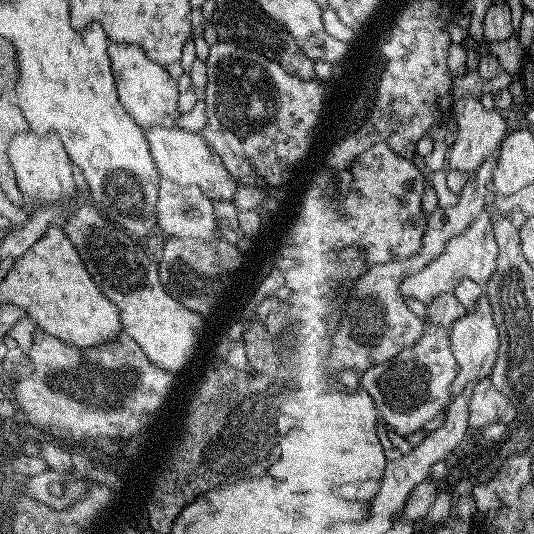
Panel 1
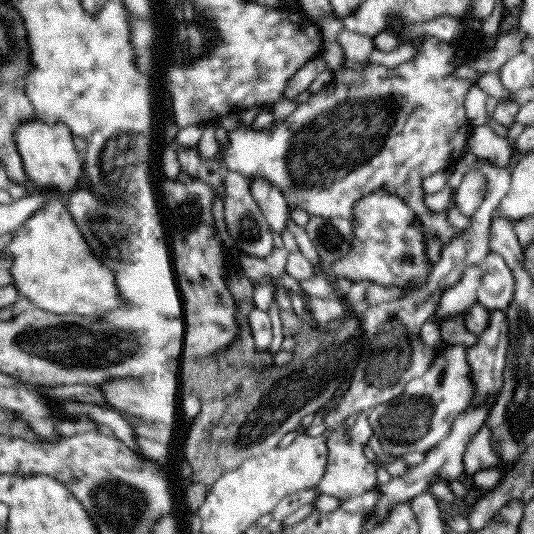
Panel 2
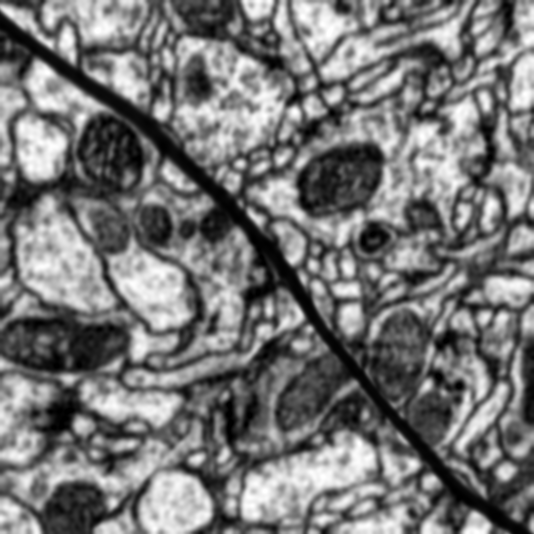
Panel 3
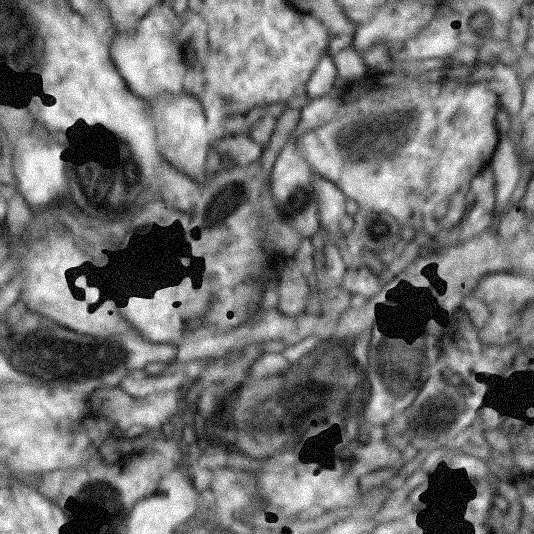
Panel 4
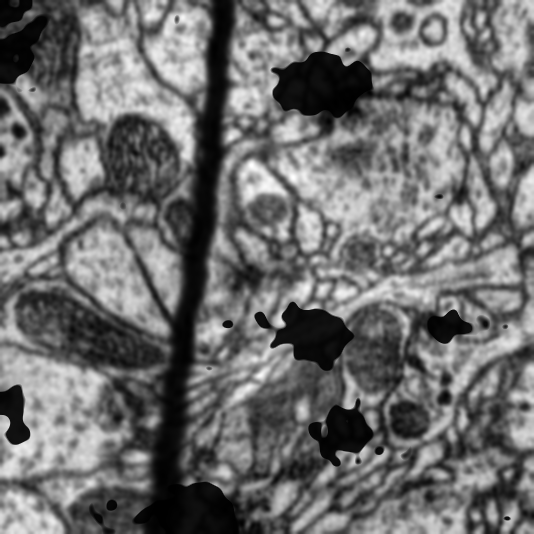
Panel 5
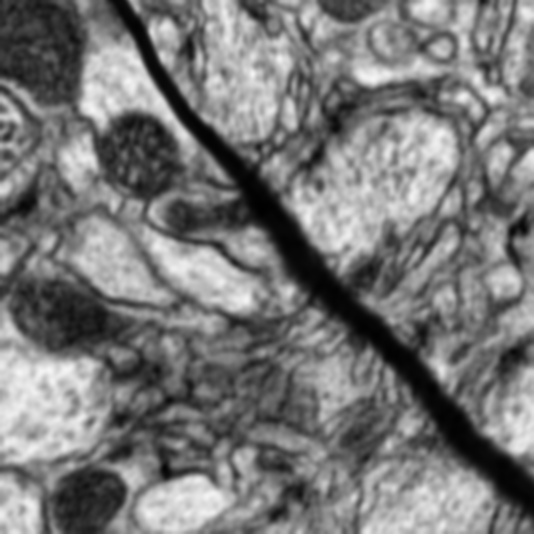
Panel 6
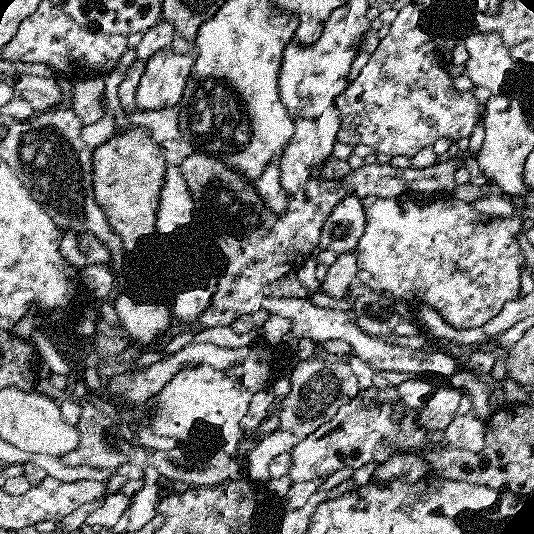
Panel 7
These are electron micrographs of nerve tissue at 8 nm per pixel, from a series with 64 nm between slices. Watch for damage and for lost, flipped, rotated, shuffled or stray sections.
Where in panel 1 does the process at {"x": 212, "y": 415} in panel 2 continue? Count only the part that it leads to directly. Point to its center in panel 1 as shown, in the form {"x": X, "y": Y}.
{"x": 223, "y": 423}

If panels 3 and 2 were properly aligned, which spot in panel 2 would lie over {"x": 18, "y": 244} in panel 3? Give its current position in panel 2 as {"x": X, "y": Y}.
{"x": 26, "y": 255}

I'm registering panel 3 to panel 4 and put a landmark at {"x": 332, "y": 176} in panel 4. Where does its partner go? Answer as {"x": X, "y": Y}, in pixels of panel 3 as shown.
{"x": 300, "y": 221}

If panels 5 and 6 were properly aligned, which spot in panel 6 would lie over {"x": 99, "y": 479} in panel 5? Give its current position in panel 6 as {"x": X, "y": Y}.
{"x": 74, "y": 461}

